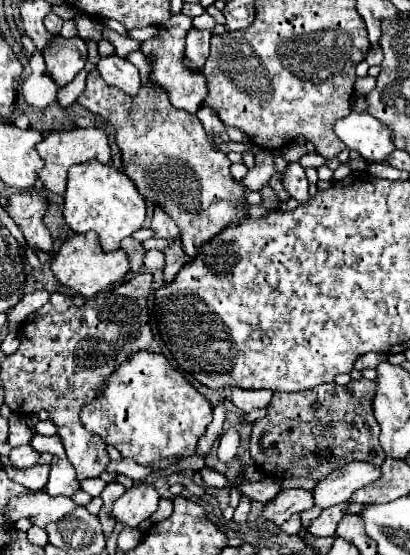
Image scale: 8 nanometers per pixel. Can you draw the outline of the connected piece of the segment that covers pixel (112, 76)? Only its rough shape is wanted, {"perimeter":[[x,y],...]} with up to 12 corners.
{"perimeter":[[117,54],[97,70],[107,84],[129,96],[141,86],[139,70]]}

